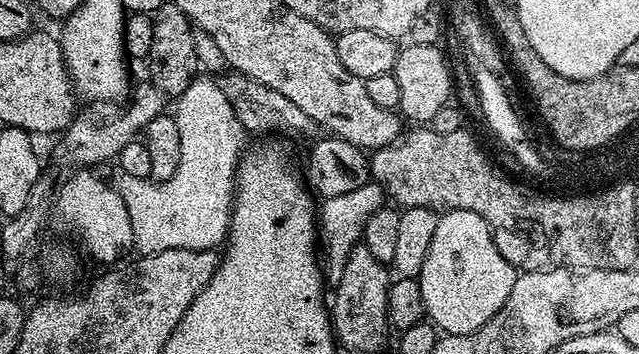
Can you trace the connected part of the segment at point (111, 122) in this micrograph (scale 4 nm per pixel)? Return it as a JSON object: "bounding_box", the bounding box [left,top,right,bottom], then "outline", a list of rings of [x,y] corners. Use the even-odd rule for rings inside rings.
{"bounding_box":[50,81,166,175],"outline":[[[142,81],[133,86],[125,103],[99,102],[93,105],[95,108],[90,107],[85,112],[79,112],[55,140],[57,142],[50,153],[53,165],[58,172],[68,175],[73,171],[94,167],[92,165],[110,158],[117,158],[122,147],[132,141],[144,129],[146,123],[164,111],[164,104],[166,101],[163,94],[158,92],[151,82]]]}

